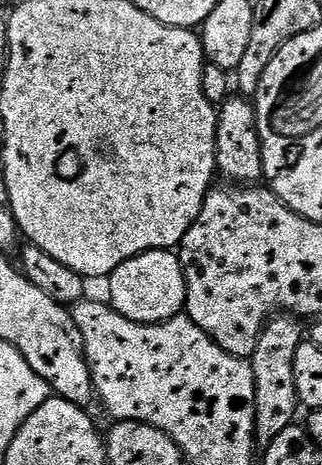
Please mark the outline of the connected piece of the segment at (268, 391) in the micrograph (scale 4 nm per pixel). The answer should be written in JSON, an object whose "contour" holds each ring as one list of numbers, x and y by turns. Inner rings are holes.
{"contour":[[278,314,259,334,251,357,255,374,255,406,257,407,257,442,267,446,283,430,287,430,298,419,299,401,295,390,295,350,303,342,302,321,292,314]]}

